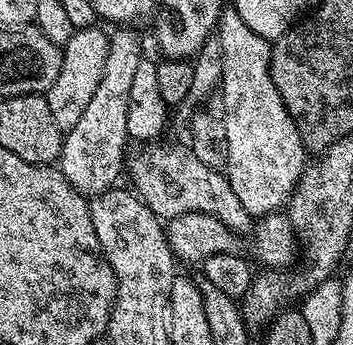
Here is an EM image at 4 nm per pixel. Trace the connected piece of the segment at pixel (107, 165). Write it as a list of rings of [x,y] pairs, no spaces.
[[[118,27],[113,30],[115,33],[109,34],[108,59],[104,62],[104,75],[100,75],[100,87],[96,87],[88,107],[84,107],[84,115],[80,115],[76,127],[65,130],[62,139],[62,174],[75,191],[83,195],[103,193],[124,173],[128,146],[128,95],[136,66],[144,60],[142,41],[136,30],[134,27]]]

